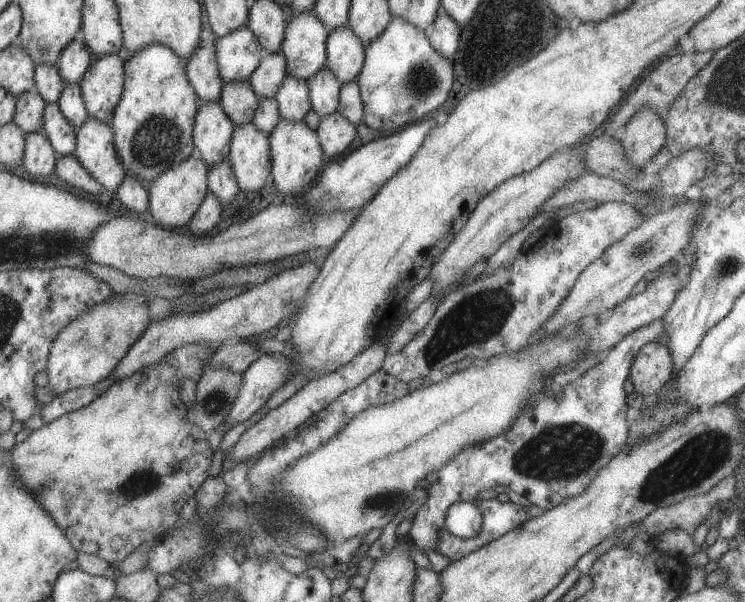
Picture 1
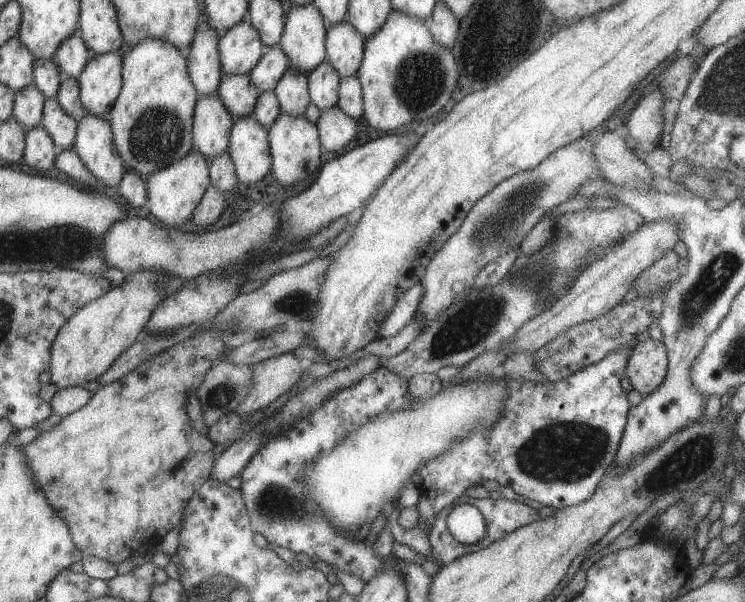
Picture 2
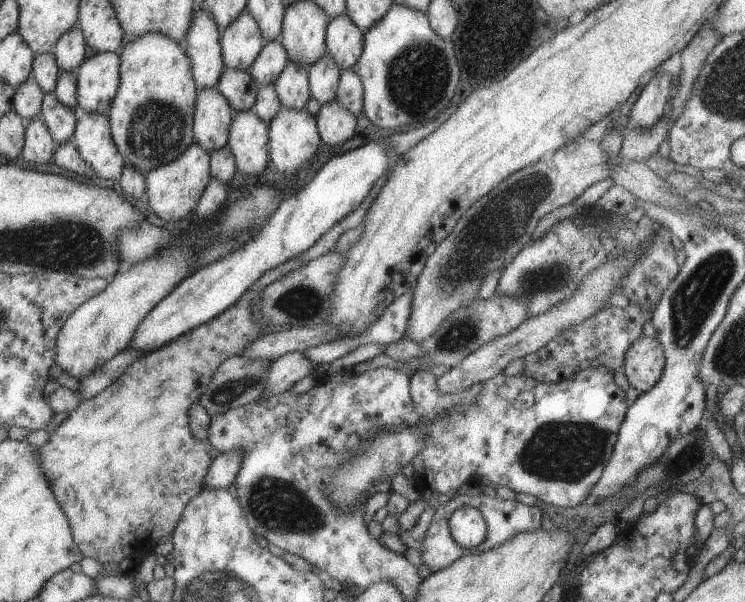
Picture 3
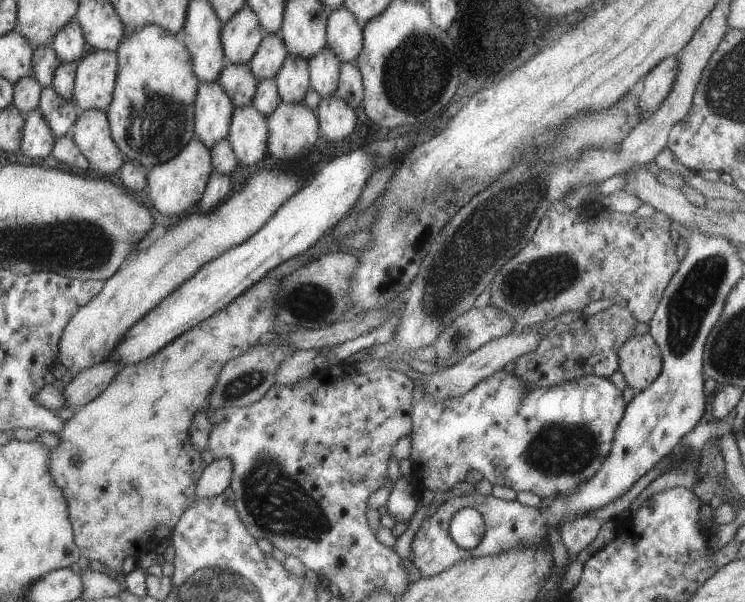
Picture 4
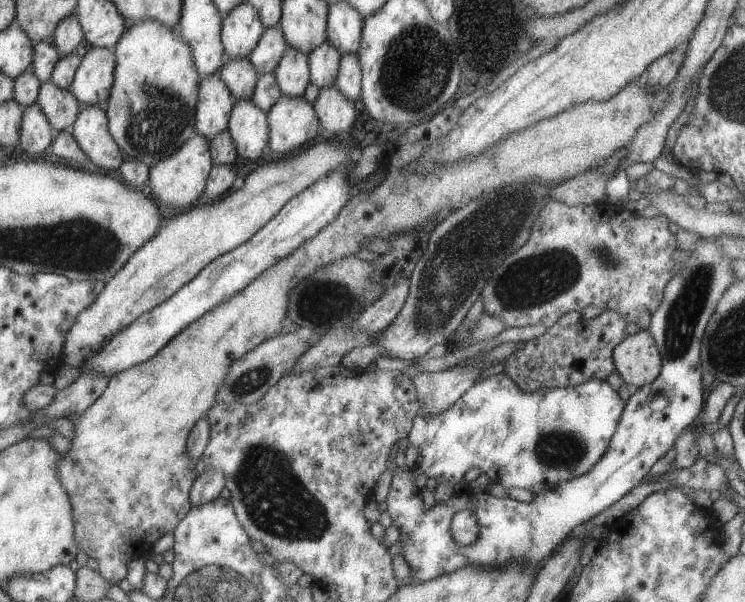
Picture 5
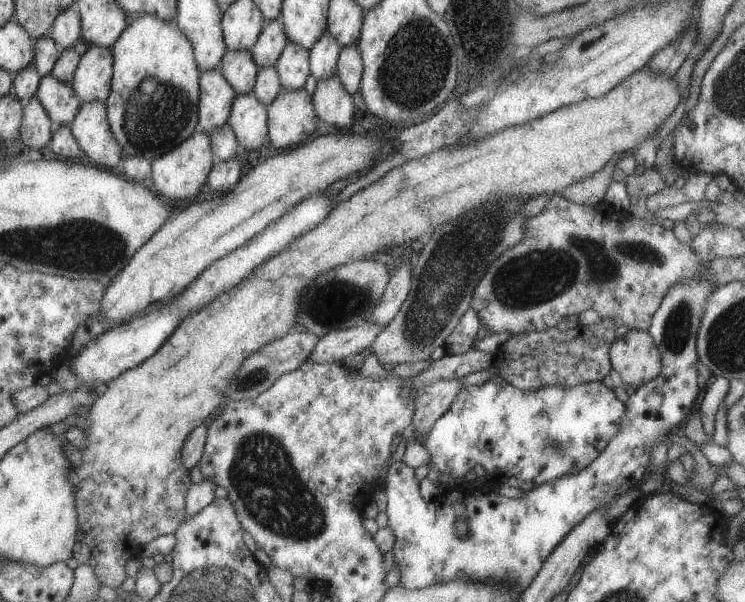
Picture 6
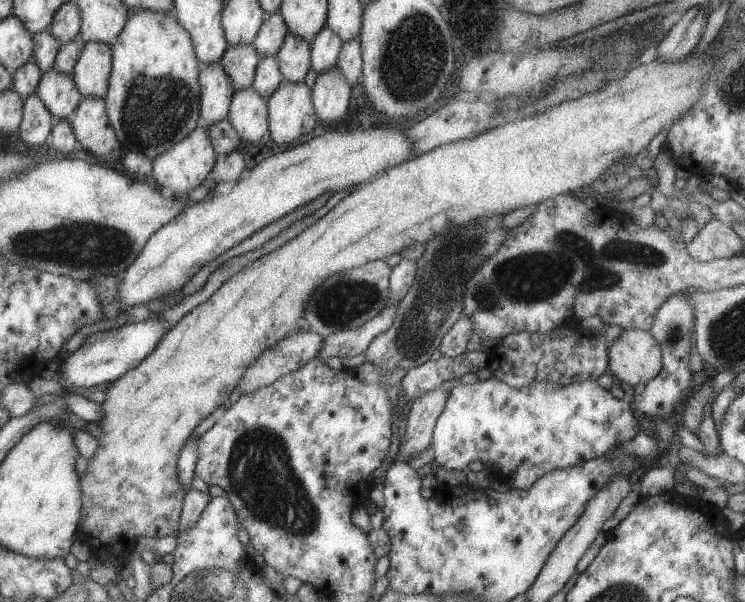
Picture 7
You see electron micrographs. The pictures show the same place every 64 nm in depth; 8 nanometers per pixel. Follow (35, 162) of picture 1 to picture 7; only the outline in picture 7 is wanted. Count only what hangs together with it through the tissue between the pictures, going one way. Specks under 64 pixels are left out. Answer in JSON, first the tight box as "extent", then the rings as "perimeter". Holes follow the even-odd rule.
{"extent":[18,93,54,146],"perimeter":[[[35,93],[24,98],[22,119],[18,129],[20,138],[25,144],[29,146],[43,144],[54,123],[51,113]]]}

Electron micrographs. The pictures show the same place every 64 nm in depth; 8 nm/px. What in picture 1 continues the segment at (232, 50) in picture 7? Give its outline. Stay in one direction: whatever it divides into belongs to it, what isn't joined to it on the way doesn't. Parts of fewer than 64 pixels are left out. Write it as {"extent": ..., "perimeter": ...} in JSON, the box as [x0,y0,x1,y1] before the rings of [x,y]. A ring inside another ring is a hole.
{"extent":[218,81,259,126],"perimeter":[[[229,81],[222,83],[218,101],[235,126],[252,122],[259,98],[248,81]]]}

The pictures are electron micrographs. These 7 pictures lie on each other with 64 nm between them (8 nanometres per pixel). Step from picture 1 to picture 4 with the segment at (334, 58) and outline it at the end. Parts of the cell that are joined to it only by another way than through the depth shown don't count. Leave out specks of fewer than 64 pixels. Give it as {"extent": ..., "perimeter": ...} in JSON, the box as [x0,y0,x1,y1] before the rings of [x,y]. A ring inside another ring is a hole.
{"extent":[326,6,362,64],"perimeter":[[[345,6],[329,11],[326,18],[326,46],[331,49],[340,64],[352,61],[362,47],[362,27]]]}

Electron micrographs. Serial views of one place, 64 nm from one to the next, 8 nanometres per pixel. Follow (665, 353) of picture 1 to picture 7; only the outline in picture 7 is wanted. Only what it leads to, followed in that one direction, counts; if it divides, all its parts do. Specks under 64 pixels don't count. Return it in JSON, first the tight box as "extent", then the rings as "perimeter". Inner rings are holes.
{"extent":[606,329,662,388],"perimeter":[[[627,329],[609,344],[606,350],[608,358],[607,370],[615,376],[616,382],[625,382],[632,387],[639,388],[647,384],[662,368],[662,354],[659,343],[649,331]]]}

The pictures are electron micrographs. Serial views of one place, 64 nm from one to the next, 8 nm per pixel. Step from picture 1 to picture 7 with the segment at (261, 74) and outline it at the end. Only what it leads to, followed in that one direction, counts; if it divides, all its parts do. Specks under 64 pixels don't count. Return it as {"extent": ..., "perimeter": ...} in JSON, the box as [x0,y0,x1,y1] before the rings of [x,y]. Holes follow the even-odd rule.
{"extent":[251,10,288,58],"perimeter":[[[278,10],[264,13],[263,22],[257,34],[253,37],[251,44],[257,51],[259,58],[273,56],[281,48],[287,33],[288,28],[285,26]]]}

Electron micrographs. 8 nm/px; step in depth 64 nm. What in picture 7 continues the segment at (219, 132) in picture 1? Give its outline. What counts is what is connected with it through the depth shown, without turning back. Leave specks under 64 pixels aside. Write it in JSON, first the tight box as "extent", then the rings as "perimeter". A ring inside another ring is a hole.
{"extent":[200,61,234,126],"perimeter":[[[220,61],[200,66],[200,116],[209,126],[228,116],[230,98],[234,88],[229,75],[223,70]]]}

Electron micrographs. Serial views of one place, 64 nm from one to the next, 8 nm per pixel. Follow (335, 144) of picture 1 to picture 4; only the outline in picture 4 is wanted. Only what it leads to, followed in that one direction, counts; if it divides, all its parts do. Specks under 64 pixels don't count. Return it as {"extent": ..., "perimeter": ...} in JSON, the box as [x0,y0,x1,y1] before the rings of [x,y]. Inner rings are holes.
{"extent":[314,92,355,142],"perimeter":[[[335,92],[322,96],[314,111],[320,128],[320,136],[325,136],[325,140],[329,142],[345,138],[355,128],[354,110]]]}

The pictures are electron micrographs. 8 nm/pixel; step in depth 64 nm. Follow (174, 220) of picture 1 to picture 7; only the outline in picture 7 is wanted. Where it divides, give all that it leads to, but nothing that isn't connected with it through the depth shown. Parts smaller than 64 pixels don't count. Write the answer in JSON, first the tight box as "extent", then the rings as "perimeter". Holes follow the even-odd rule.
{"extent":[150,127,216,196],"perimeter":[[[195,127],[183,140],[171,144],[169,148],[157,152],[152,159],[152,176],[150,181],[168,194],[187,196],[190,190],[199,186],[213,168],[216,154],[207,131]]]}

